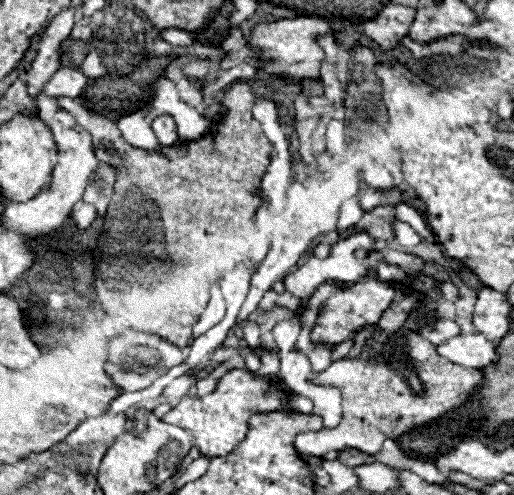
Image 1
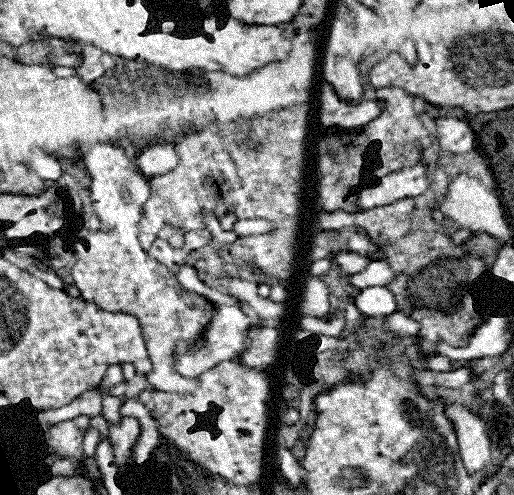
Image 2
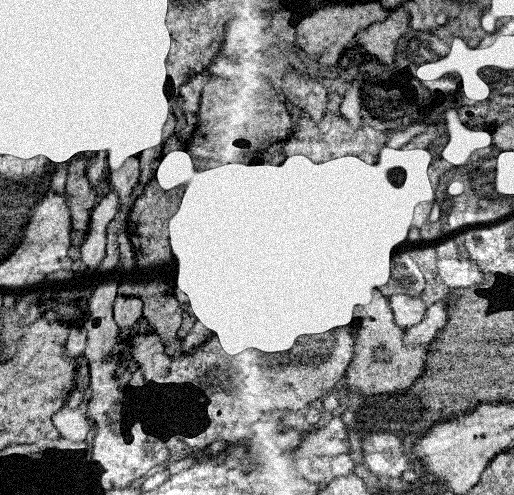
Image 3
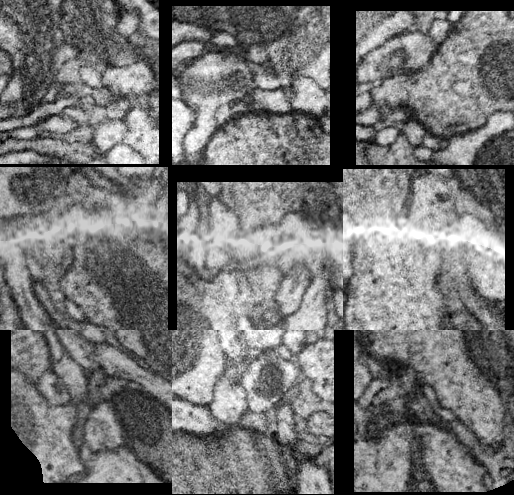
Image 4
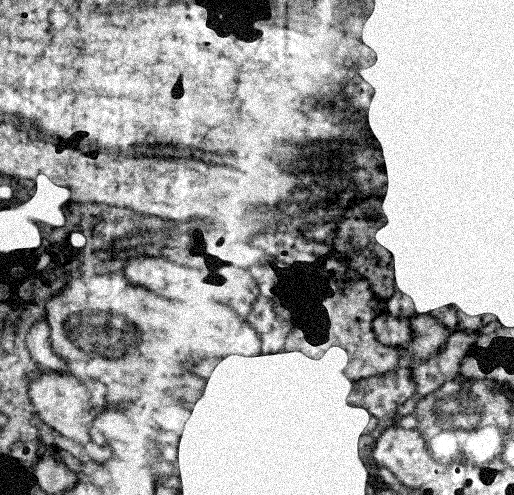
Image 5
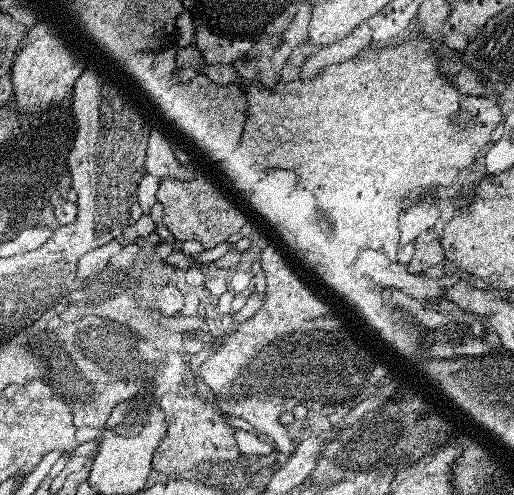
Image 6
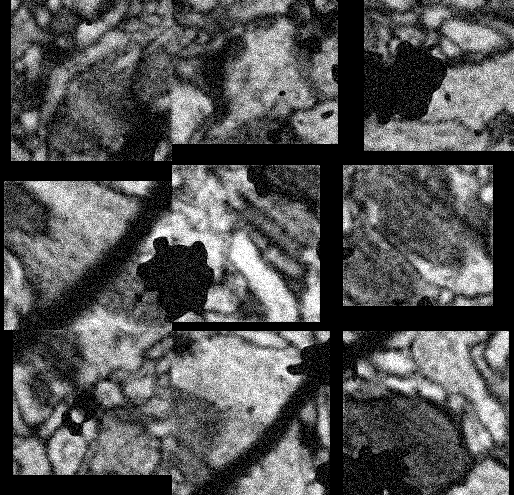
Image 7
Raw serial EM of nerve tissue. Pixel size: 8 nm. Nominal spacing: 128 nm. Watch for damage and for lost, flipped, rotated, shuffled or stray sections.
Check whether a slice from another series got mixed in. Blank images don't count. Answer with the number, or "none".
5

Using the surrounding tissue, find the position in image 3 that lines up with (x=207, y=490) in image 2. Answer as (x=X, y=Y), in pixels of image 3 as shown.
(x=440, y=396)

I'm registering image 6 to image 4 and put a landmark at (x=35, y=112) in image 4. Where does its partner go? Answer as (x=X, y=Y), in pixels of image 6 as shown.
(x=81, y=373)

